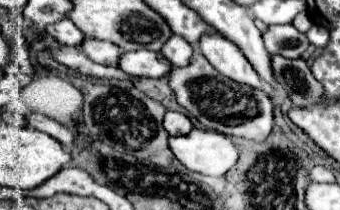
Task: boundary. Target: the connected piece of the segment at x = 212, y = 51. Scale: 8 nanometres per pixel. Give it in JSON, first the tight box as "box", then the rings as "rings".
{"box":[199,32,267,90],"rings":[[[221,32],[203,34],[199,40],[199,50],[227,78],[233,78],[235,82],[245,82],[249,86],[257,86],[261,90],[267,88],[267,84],[259,78],[259,74],[255,72],[251,62],[245,58],[241,48],[233,44],[231,40],[227,40]]]}

